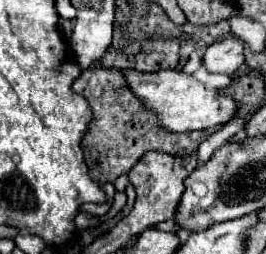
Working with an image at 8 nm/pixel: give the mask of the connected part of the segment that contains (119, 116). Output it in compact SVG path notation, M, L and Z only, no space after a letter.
M115 68L85 70L73 82L73 92L81 94L89 102L93 112L89 128L81 140L81 148L87 156L93 156L93 160L101 158L99 162L111 166L111 178L129 172L131 166L135 166L139 158L143 158L143 154L149 150L165 152L171 156L189 156L203 142L203 138L199 138L199 132L173 134L159 128L153 114L147 114L143 108L139 108L137 98L125 88L121 72Z

